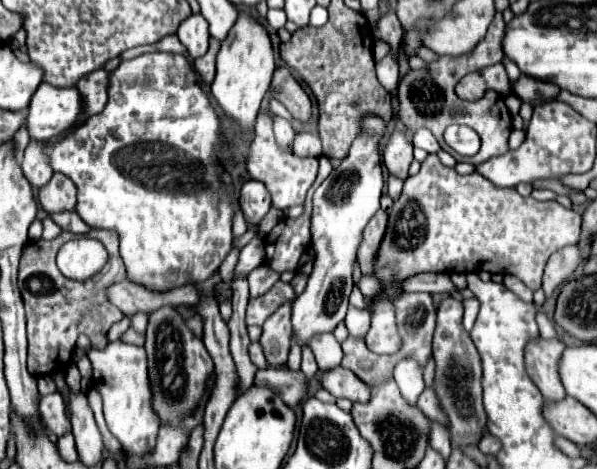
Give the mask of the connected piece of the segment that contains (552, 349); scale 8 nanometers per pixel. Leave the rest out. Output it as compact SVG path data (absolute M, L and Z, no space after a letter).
M539 339L527 345L525 353L525 365L527 373L533 379L533 383L539 387L543 399L547 403L561 401L567 393L559 377L559 361L565 351L565 345L559 339Z

